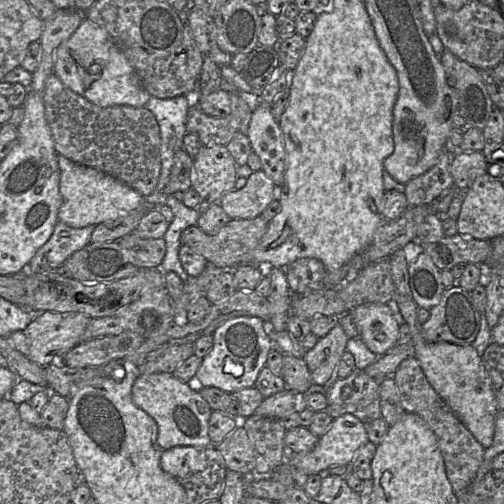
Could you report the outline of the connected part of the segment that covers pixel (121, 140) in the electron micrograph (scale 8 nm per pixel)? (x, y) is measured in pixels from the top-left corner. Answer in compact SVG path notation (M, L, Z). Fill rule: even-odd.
M54 72L46 80L43 102L58 154L109 174L143 197L154 192L161 170L161 137L157 120L150 110L129 105L95 105L67 87Z

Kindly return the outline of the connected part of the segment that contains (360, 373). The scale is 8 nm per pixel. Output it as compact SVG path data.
M354 369L348 377L338 378L328 387L324 412L333 419L349 413L364 424L381 418L379 382L363 370Z

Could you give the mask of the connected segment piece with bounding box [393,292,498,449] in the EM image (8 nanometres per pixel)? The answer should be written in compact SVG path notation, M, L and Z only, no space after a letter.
M394 292L393 299L397 302L404 323L409 326L414 357L427 381L479 444L487 449L493 442L498 407L492 381L481 356L472 345L426 341L417 319L418 306L411 296L399 296Z

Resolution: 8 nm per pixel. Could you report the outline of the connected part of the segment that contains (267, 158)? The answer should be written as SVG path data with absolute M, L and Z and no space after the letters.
M260 104L253 107L246 135L250 140L252 151L255 152L261 160L262 170L276 186L281 187L286 170L286 151L281 128L278 121L272 115L271 107Z

